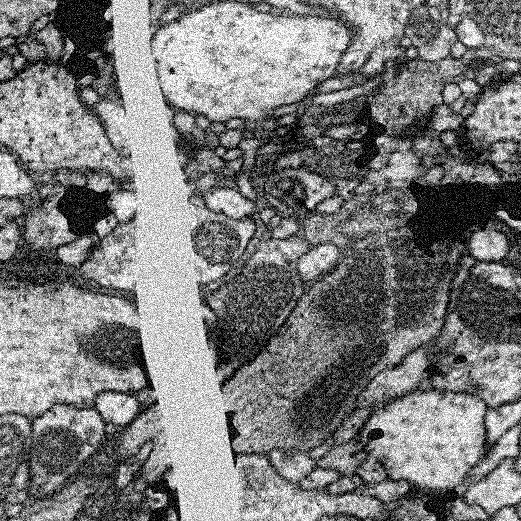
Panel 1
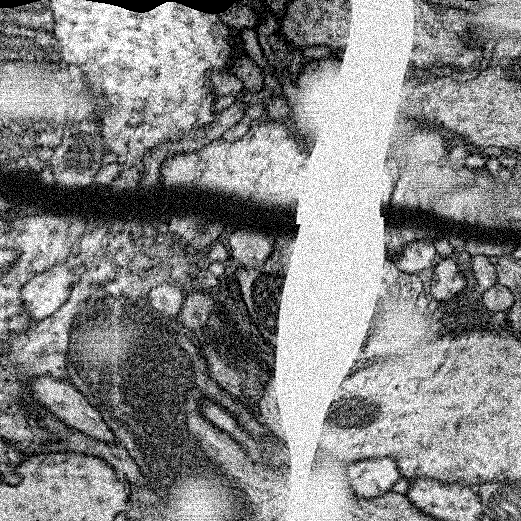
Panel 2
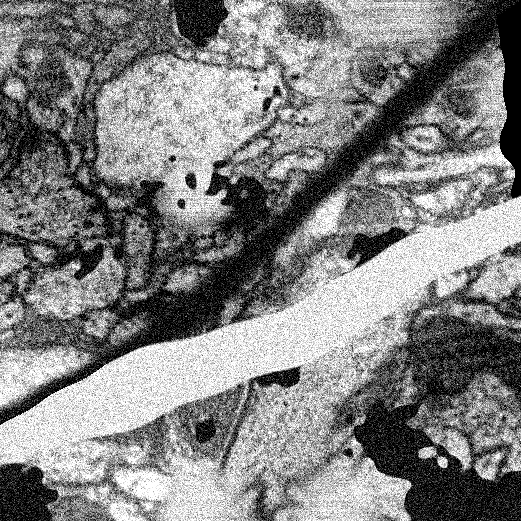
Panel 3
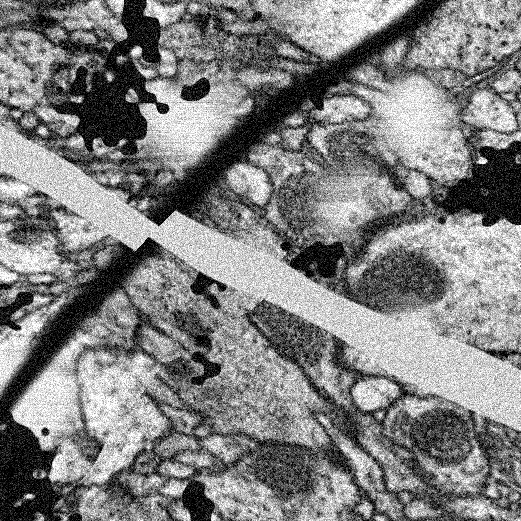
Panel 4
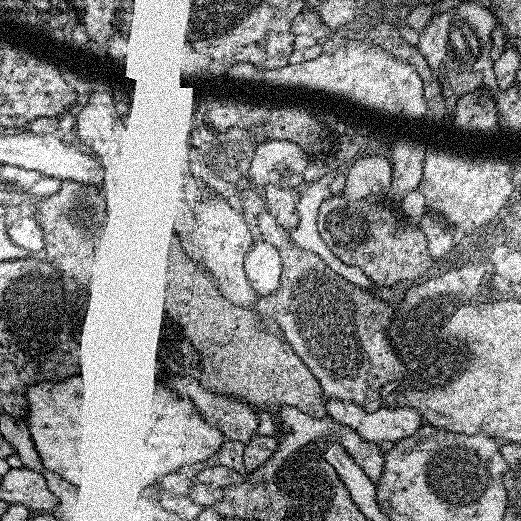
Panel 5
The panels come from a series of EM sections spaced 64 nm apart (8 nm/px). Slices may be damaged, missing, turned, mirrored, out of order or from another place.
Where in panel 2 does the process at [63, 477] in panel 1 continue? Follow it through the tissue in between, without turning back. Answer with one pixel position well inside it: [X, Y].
[453, 503]

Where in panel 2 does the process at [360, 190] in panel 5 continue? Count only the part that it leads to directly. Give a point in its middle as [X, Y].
[252, 248]

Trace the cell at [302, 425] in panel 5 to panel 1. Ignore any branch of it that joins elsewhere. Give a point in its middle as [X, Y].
[247, 498]

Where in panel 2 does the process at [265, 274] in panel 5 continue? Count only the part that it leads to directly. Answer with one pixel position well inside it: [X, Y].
[169, 301]

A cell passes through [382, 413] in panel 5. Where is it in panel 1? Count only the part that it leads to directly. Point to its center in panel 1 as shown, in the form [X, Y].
[120, 409]

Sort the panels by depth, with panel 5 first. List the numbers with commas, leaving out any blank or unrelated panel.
5, 3, 4, 1, 2

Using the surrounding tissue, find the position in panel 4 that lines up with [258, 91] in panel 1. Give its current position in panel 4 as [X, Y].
[337, 45]

